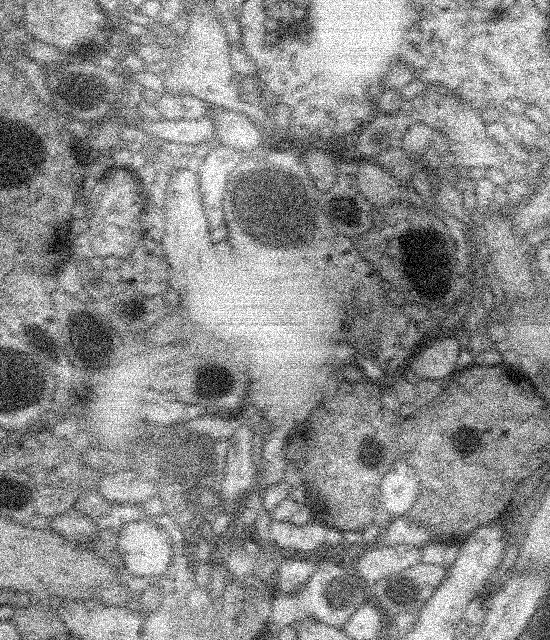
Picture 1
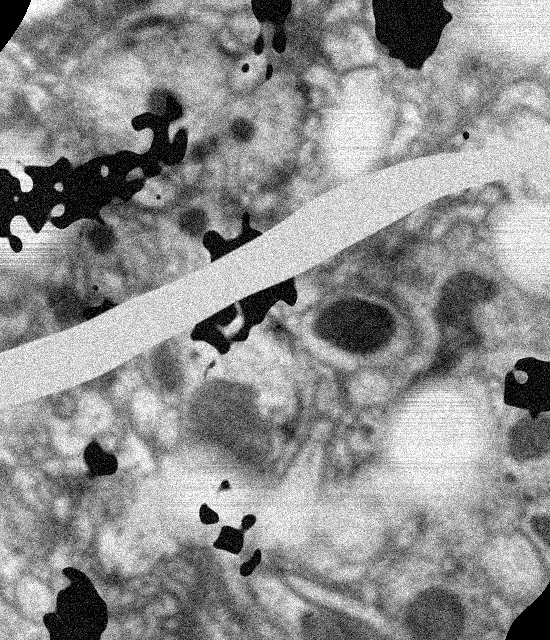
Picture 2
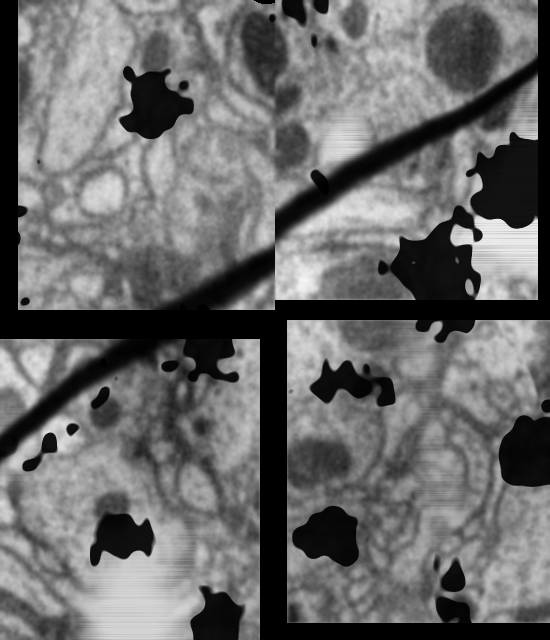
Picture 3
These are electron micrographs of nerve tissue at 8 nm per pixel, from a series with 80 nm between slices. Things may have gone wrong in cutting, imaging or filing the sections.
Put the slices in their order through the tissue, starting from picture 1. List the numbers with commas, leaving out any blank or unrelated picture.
1, 3, 2

